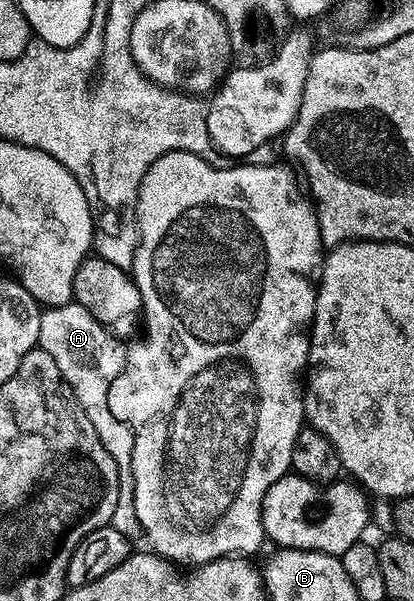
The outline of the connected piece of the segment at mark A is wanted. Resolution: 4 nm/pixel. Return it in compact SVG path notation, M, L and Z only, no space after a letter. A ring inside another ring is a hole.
M75 300L64 306L49 306L40 316L39 349L54 356L54 364L58 364L58 372L62 372L65 384L72 389L82 412L90 416L90 424L94 424L102 448L106 448L106 452L114 456L114 464L118 464L118 508L114 508L110 524L122 532L122 536L136 540L141 537L142 529L134 506L134 432L125 422L117 420L108 407L108 383L114 381L124 367L126 346L118 339L109 327L94 320L94 316Z

